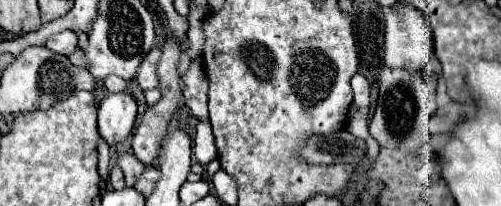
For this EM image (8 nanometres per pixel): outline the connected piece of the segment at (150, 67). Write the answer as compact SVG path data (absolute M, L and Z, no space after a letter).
M152 48L144 56L144 60L142 60L140 68L138 68L138 76L136 76L142 90L152 90L152 88L158 86L158 76L156 76L158 60L160 60L160 48Z

